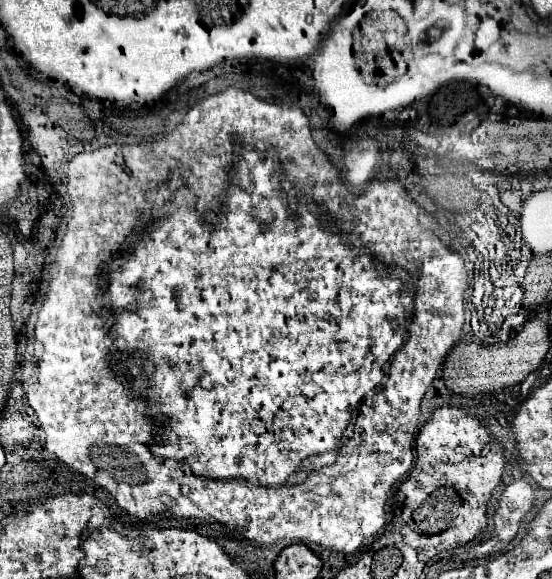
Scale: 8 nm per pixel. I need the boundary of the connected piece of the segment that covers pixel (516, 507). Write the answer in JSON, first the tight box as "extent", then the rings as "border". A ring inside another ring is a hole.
{"extent":[495,481,533,537],"border":[[[515,481],[505,487],[499,507],[495,511],[495,525],[497,531],[499,527],[509,527],[513,529],[513,537],[517,535],[523,517],[527,511],[533,509],[533,489],[529,487],[527,481]]]}

